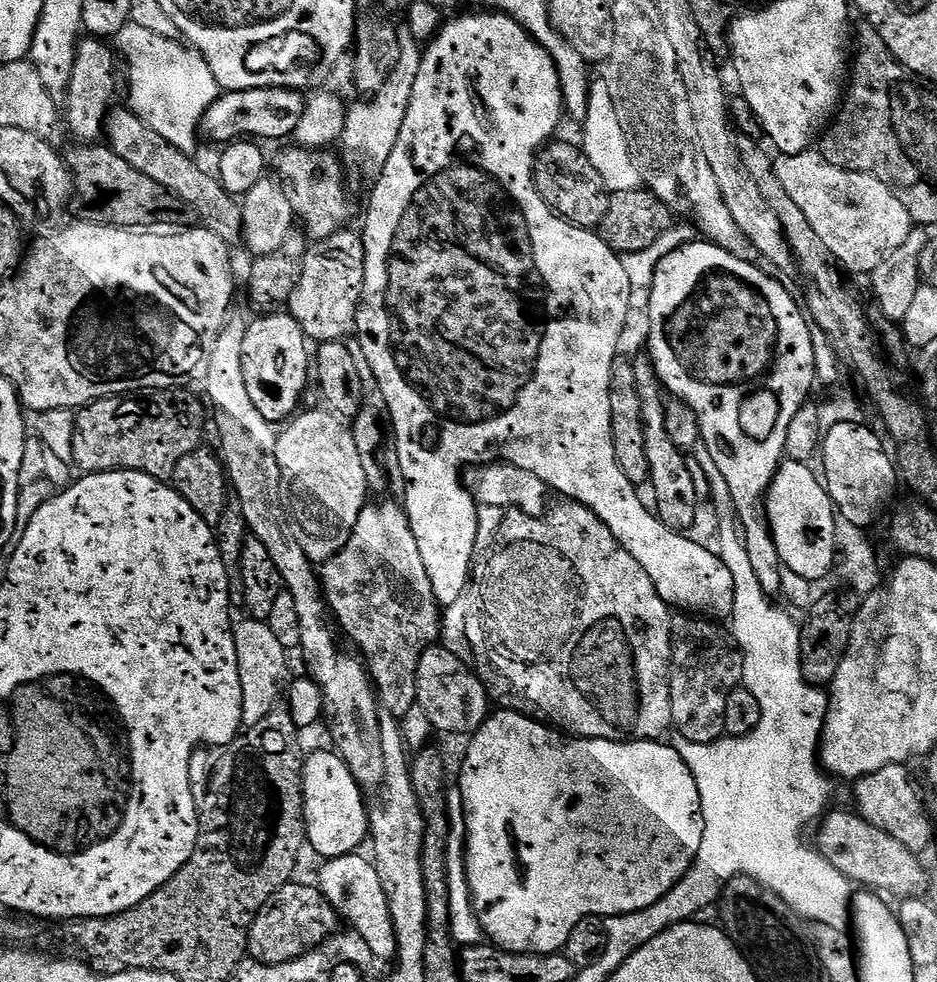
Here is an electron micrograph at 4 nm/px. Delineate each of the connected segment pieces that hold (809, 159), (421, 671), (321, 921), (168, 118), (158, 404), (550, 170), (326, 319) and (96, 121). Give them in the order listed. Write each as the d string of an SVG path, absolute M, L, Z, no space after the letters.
M816 150L793 156L780 154L774 163L778 182L782 182L798 210L806 214L806 222L814 226L818 238L830 246L845 273L871 274L894 254L894 250L898 250L898 246L902 246L902 242L906 242L906 238L910 238L914 222L906 206L902 206L896 195L870 173L847 172L838 166L830 166Z
M443 646L427 648L420 656L416 667L416 703L437 733L475 733L490 715L488 689L465 661L448 653Z
M296 883L277 890L250 926L247 955L257 964L288 964L324 944L337 931L338 913L319 887Z
M131 22L125 24L114 40L115 43L120 43L118 52L122 57L123 67L124 64L128 67L127 107L131 108L138 118L142 118L142 122L146 122L149 128L154 129L162 138L166 138L170 146L189 154L195 153L196 136L198 140L204 116L222 92L220 83L214 78L203 56L191 47L185 46L180 40L167 40L158 34L153 34L151 30L142 30L142 26Z
M183 388L149 390L95 400L75 413L71 463L81 473L144 472L155 480L171 477L174 466L196 448L204 436L204 410Z
M549 143L536 157L536 195L557 216L589 230L601 225L606 218L609 191L597 170L590 164L583 147L572 144Z
M350 228L335 232L330 238L315 243L309 249L307 258L303 262L300 282L290 294L286 305L287 315L293 316L302 326L305 337L316 344L337 343L343 341L355 331L357 310L360 307L361 292L365 282L365 246L363 237Z
M84 38L77 43L76 57L74 66L70 74L66 101L68 100L68 109L63 109L62 120L68 123L68 132L73 136L76 142L96 142L105 135L106 121L109 112L112 111L116 100L116 64L118 68L118 56L115 51L107 48L105 41L100 38Z

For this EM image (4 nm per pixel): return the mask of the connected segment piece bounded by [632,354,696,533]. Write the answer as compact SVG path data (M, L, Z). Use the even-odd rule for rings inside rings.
M644 354L644 356L635 357L632 360L632 365L634 366L634 382L638 382L638 402L642 402L642 426L644 427L644 433L646 434L646 446L644 449L646 450L646 458L643 463L648 467L648 476L652 479L652 496L656 499L656 504L654 503L654 511L657 516L659 516L660 521L664 523L668 528L672 529L674 532L682 532L687 533L689 531L688 527L691 526L692 523L696 520L696 496L692 492L668 492L671 488L684 488L688 484L688 464L690 468L690 460L685 453L680 452L678 450L678 446L674 446L674 442L670 442L670 433L666 431L666 414L664 413L664 402L666 399L665 389L662 387L659 376L656 375L656 365L652 363L651 355Z

